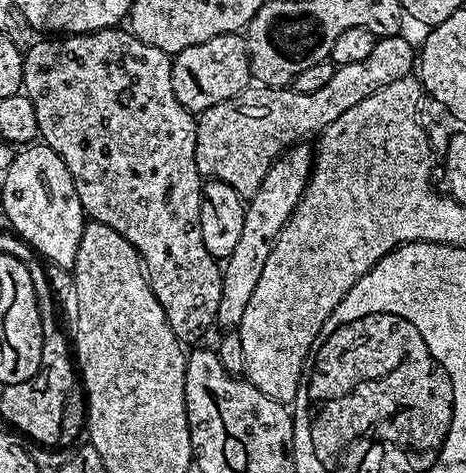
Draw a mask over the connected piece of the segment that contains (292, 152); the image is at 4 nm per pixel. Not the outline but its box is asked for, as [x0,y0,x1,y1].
[216,144,313,332]

